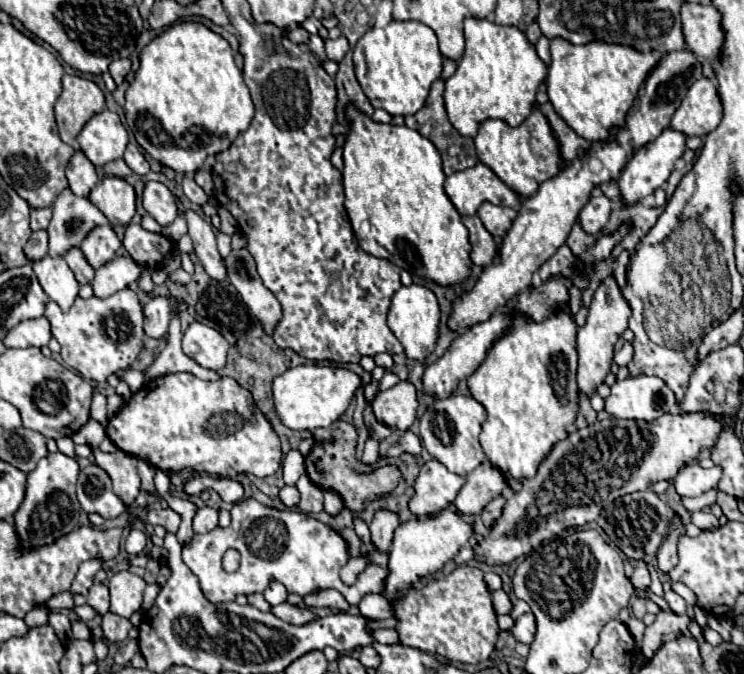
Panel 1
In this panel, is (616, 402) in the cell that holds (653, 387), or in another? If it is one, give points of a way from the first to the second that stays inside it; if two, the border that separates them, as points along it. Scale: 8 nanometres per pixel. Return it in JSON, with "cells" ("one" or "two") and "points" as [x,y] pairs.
{"cells":"one","points":[[646,389]]}

